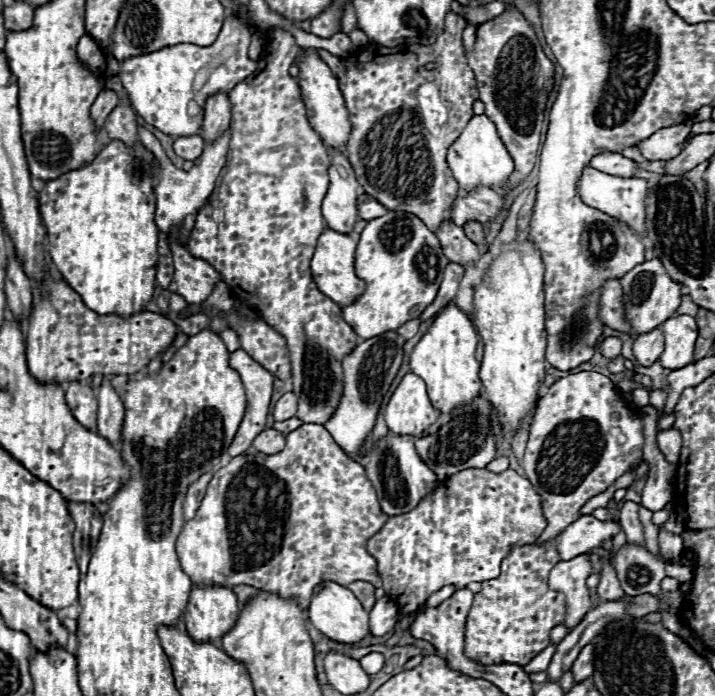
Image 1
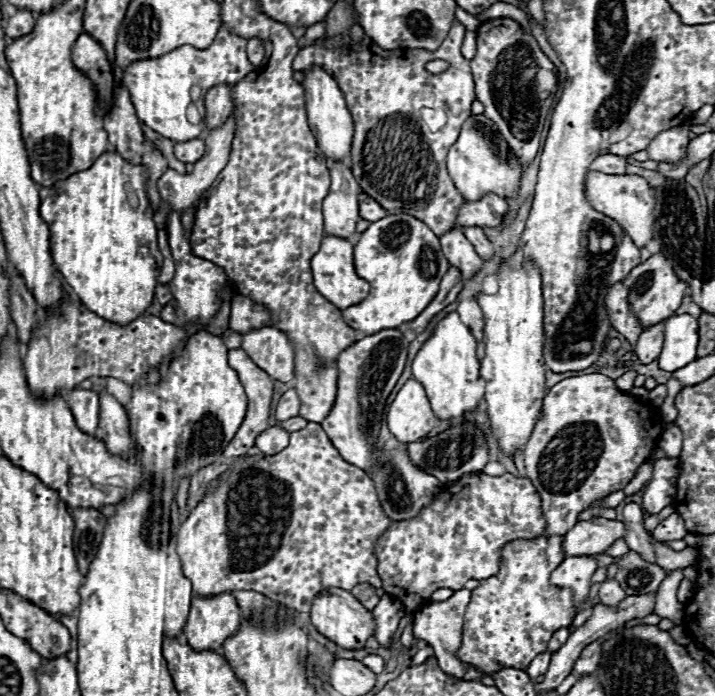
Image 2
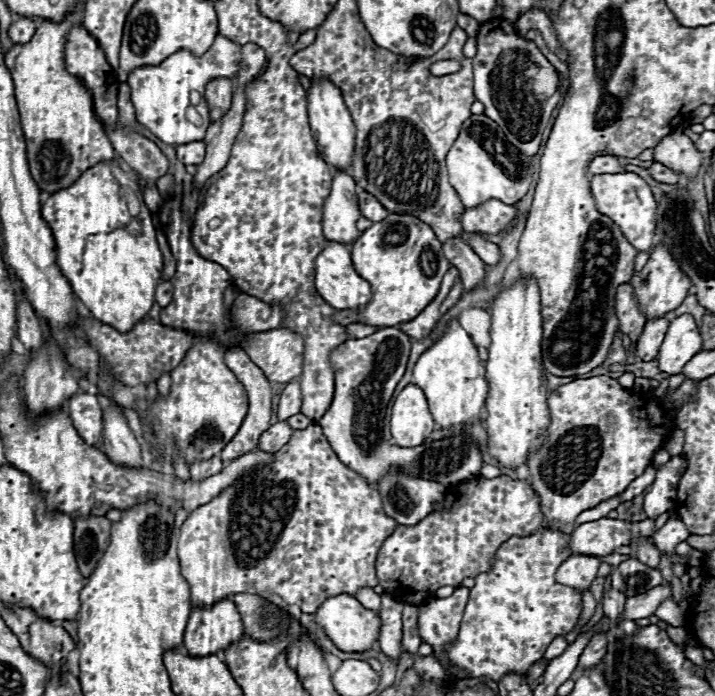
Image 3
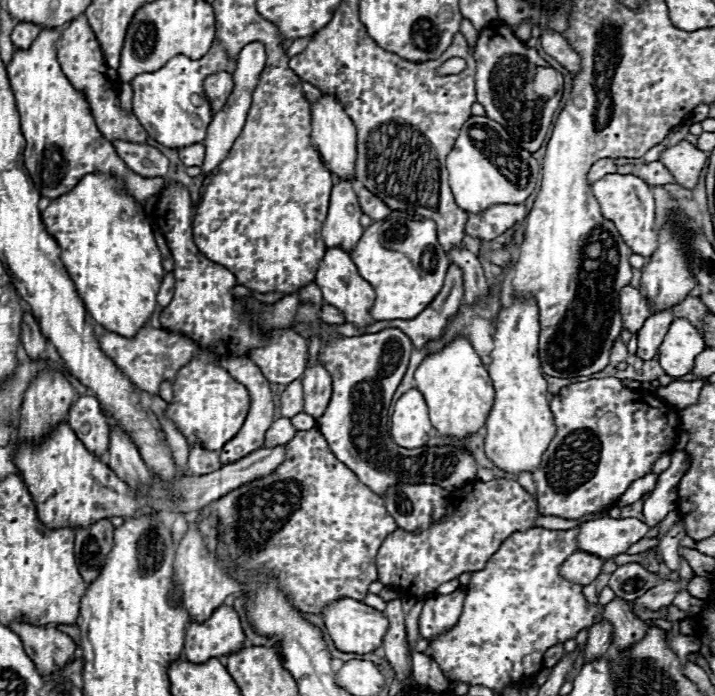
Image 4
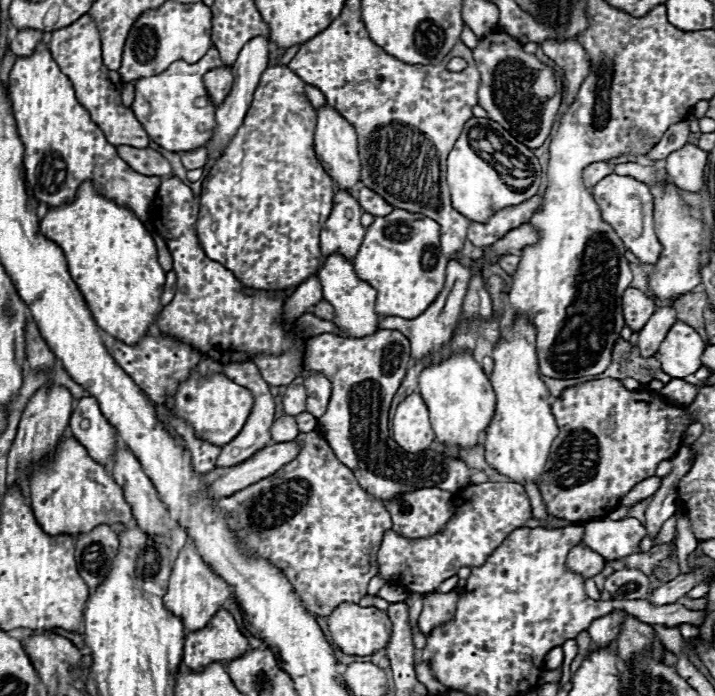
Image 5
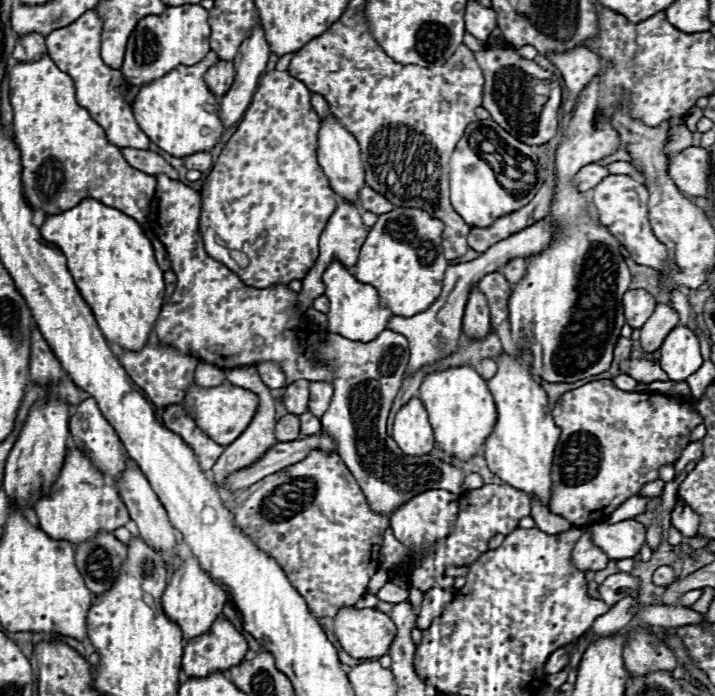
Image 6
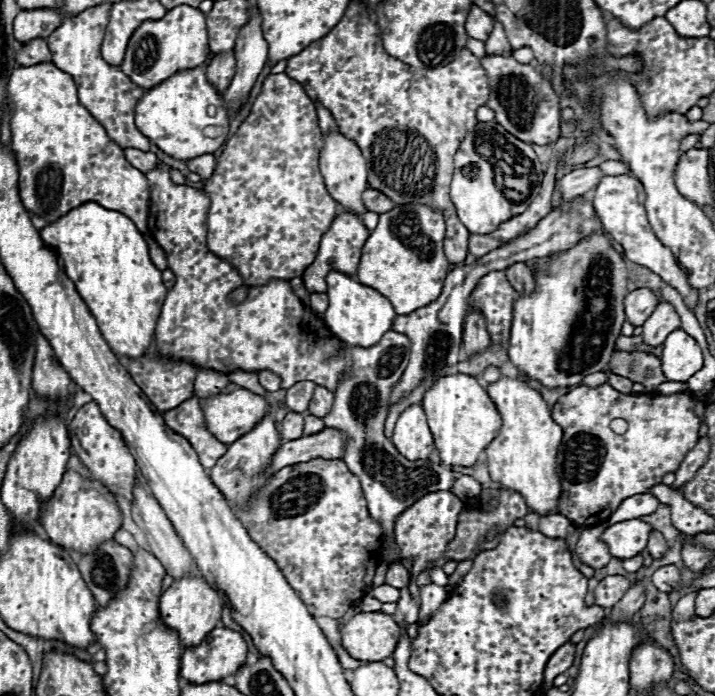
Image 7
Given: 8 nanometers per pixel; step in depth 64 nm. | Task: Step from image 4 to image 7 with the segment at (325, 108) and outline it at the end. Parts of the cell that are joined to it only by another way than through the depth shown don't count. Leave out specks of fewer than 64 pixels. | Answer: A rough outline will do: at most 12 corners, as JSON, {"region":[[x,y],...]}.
{"region":[[326,132],[320,172],[344,210],[366,212],[366,162],[354,140]]}

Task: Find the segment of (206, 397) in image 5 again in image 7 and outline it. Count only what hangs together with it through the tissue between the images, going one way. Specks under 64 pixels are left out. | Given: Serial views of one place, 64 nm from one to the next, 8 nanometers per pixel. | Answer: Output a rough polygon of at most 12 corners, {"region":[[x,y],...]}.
{"region":[[250,390],[200,398],[206,428],[232,444],[270,410]]}

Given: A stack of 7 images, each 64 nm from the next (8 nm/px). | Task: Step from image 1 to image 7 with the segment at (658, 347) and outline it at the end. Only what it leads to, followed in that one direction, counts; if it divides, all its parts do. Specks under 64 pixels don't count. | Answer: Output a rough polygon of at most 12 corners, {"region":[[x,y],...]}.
{"region":[[660,302],[642,328],[644,344],[660,346],[680,316]]}

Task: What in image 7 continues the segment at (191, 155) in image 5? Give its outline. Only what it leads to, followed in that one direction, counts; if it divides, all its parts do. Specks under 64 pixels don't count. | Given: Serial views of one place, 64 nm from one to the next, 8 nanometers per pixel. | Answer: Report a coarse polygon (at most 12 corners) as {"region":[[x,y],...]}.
{"region":[[202,154],[188,160],[190,172],[208,180],[214,174],[216,158]]}

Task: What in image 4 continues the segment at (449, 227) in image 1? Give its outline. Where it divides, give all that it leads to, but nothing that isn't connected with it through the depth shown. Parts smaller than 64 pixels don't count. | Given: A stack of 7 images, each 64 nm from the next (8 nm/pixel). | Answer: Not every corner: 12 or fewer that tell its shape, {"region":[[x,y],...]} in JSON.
{"region":[[456,246],[446,252],[464,272],[464,302],[488,294],[480,260]]}

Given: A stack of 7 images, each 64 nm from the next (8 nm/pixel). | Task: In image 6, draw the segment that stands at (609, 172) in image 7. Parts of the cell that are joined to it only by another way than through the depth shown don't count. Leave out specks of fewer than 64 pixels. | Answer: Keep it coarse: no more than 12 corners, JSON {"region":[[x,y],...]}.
{"region":[[612,162],[610,174],[628,174],[644,182],[644,174],[630,162]]}

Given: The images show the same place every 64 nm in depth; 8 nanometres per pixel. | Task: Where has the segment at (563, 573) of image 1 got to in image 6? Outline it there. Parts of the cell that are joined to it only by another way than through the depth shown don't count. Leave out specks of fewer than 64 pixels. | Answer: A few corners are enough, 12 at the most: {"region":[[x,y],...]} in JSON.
{"region":[[586,532],[572,550],[582,572],[606,568],[608,556],[594,548]]}

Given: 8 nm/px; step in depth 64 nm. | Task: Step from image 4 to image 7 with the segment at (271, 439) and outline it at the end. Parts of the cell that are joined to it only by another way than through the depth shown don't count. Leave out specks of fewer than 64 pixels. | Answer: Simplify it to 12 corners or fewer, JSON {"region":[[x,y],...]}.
{"region":[[290,412],[282,420],[280,438],[302,436],[304,414]]}

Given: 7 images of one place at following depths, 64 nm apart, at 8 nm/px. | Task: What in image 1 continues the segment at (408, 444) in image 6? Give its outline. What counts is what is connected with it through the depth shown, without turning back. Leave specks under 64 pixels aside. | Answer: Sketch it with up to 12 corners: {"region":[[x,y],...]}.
{"region":[[402,378],[384,406],[386,426],[422,434],[440,412],[424,380]]}

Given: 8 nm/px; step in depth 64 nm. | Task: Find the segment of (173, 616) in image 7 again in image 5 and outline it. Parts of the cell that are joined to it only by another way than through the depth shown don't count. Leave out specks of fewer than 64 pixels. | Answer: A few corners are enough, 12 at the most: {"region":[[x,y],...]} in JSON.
{"region":[[194,540],[180,550],[164,604],[188,632],[232,594]]}

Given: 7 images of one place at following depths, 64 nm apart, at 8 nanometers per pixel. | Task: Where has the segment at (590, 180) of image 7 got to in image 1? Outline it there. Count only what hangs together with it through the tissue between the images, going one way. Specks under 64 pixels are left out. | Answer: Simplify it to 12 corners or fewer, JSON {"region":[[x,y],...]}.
{"region":[[618,152],[590,160],[610,176],[636,176],[638,164]]}

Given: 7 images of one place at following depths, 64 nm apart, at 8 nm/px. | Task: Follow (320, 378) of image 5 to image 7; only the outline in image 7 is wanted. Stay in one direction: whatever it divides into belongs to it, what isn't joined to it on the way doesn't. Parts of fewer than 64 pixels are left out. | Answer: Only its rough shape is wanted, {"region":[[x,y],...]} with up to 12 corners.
{"region":[[314,388],[308,412],[324,418],[334,402],[334,392]]}

